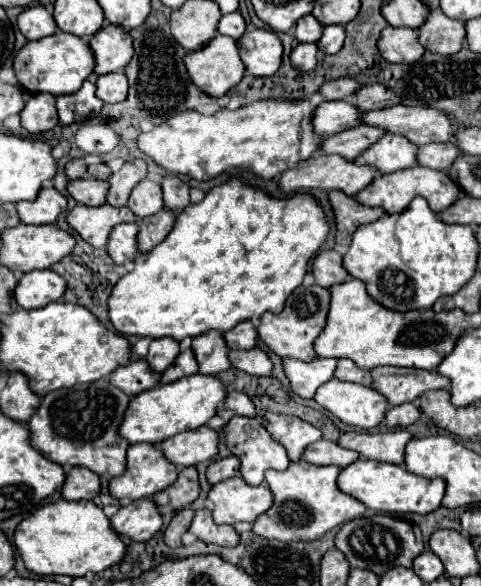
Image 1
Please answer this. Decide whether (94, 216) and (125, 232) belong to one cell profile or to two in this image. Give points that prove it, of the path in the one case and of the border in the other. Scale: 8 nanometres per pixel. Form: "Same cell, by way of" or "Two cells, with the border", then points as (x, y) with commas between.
Two cells, with the border (106, 248), (110, 233), (116, 225), (138, 222)

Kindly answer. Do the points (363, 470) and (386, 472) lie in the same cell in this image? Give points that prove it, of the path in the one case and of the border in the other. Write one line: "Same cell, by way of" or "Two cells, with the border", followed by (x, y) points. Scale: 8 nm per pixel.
Same cell, by way of (375, 474)

